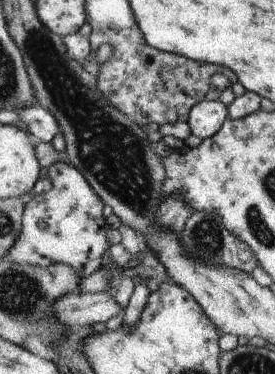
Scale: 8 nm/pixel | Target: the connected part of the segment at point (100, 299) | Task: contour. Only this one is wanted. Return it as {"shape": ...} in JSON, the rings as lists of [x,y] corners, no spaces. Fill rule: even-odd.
{"shape":[[[107,290],[86,294],[65,293],[53,304],[53,316],[57,318],[57,324],[65,328],[107,322],[109,318],[117,316],[121,310],[123,308],[109,296]]]}

